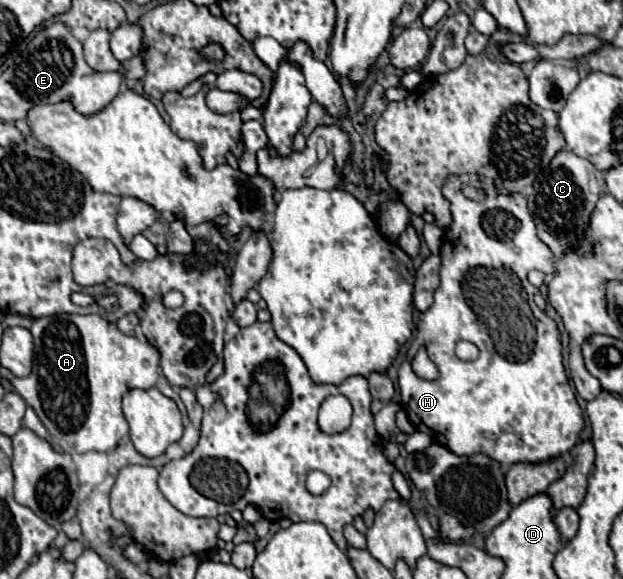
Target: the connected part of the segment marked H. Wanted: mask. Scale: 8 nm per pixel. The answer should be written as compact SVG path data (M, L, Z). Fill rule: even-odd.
M476 175L448 177L444 185L444 197L450 201L454 223L446 227L446 235L444 235L444 245L442 245L444 251L440 251L442 255L440 287L434 293L434 303L428 311L420 313L414 343L406 355L406 361L400 365L398 371L402 409L406 411L416 431L426 431L434 439L434 443L444 445L456 455L462 457L486 455L492 457L502 469L508 469L514 463L536 465L544 461L554 461L562 453L568 453L580 441L584 419L582 419L582 409L576 403L576 395L570 389L568 377L564 373L562 343L560 343L558 329L554 321L548 319L536 307L532 297L538 293L538 289L526 281L526 273L532 269L538 269L542 273L556 273L552 251L548 249L548 245L544 245L538 239L536 223L528 213L524 197L518 195L514 199L508 199L504 195L496 195L496 191ZM462 185L482 189L484 197L470 199L462 195L460 193ZM484 221L488 221L488 227L492 227L494 233L492 231L488 233L484 229ZM460 339L470 341L480 349L476 361L462 361L456 357L454 347ZM424 343L426 343L428 357L432 359L432 363L436 363L440 371L438 379L434 381L422 379L412 371L412 361L420 345ZM484 431L496 433L498 441L484 441L482 439Z

